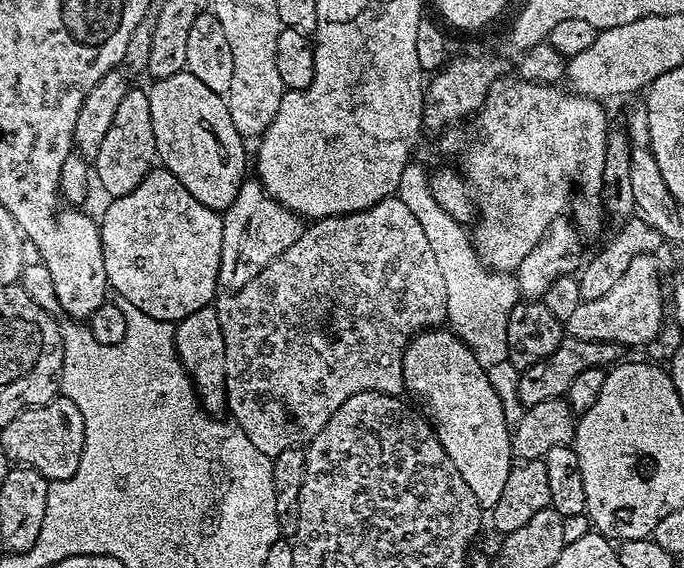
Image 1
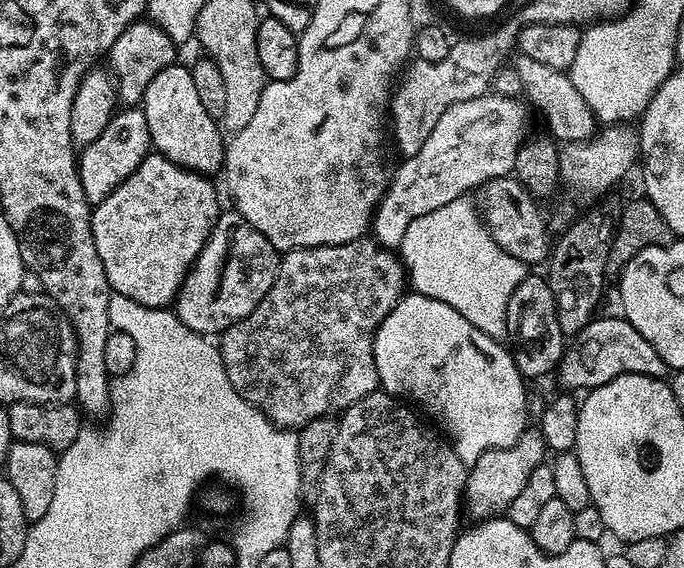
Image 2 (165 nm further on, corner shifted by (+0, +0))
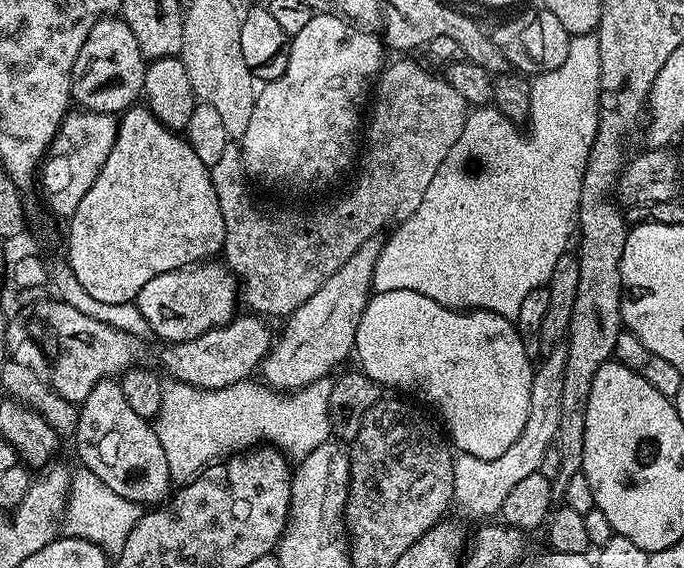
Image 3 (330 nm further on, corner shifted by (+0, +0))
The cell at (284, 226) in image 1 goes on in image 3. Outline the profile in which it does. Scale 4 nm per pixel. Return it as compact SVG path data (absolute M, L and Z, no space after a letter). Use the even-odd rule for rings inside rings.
M216 260L158 274L142 286L134 301L149 331L169 343L190 341L206 330L228 324L235 317L239 302L239 281L226 264Z

